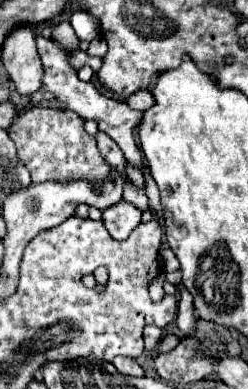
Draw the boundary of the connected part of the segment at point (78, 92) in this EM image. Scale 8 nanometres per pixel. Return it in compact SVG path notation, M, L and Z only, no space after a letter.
M39 36L37 38L37 50L39 50L39 56L43 60L43 68L45 68L43 84L41 84L43 90L51 92L61 102L63 108L73 110L75 114L79 114L85 120L97 120L99 130L105 132L105 134L109 134L119 144L119 148L123 150L125 158L141 170L143 168L142 156L139 148L137 148L137 144L133 140L133 131L137 128L137 124L141 122L143 114L141 112L133 112L125 104L125 100L107 96L105 90L99 88L99 86L95 86L93 82L81 82L79 76L77 76L77 70L71 64L71 52L63 50L53 38Z

